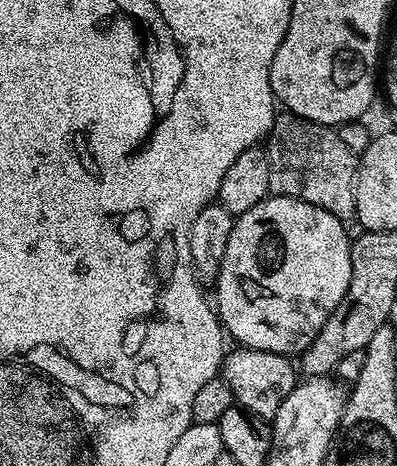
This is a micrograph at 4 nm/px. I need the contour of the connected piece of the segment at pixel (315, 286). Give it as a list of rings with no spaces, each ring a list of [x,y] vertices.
[[[272,195],[264,199],[258,205],[254,205],[254,209],[250,209],[246,213],[242,213],[232,224],[232,232],[230,233],[230,241],[226,241],[226,253],[222,257],[222,265],[220,271],[216,274],[214,286],[216,286],[216,301],[214,299],[214,307],[218,312],[218,318],[227,334],[232,335],[235,341],[242,347],[253,347],[254,349],[262,349],[270,353],[278,353],[279,355],[288,355],[291,347],[296,342],[300,342],[301,348],[309,347],[312,339],[322,329],[322,325],[326,325],[326,321],[334,313],[334,309],[344,300],[346,289],[350,285],[350,277],[352,276],[352,244],[350,242],[350,234],[345,224],[330,213],[326,213],[326,209],[318,209],[318,205],[310,205],[301,199],[291,199],[285,195]]]

